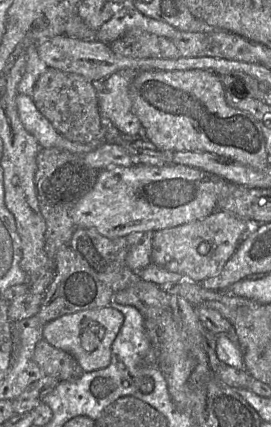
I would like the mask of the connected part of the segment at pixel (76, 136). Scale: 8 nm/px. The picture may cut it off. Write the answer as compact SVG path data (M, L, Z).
M48 67L38 78L32 93L38 110L63 137L72 142L100 146L107 142L106 127L98 106L94 82L81 75Z

